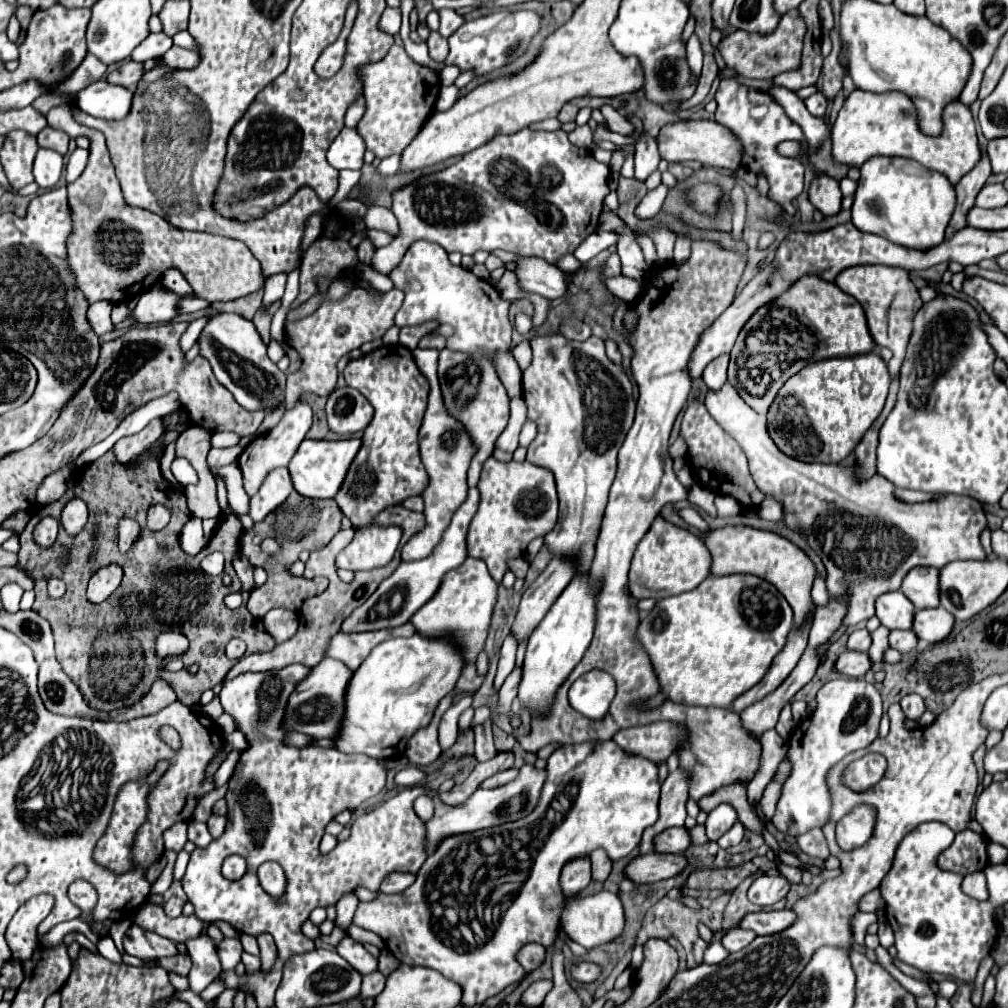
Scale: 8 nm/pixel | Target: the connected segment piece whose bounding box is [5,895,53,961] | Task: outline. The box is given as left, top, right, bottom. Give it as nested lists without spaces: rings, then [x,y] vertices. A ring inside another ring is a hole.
[[[39,895],[29,899],[25,905],[19,907],[19,911],[13,915],[9,927],[7,927],[7,943],[13,951],[13,959],[27,961],[39,947],[37,937],[37,925],[49,915],[53,907],[53,897]]]

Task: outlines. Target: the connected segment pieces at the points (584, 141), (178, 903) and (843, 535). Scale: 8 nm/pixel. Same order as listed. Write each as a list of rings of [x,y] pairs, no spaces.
[[[588,124],[576,127],[571,133],[571,143],[579,145],[581,148],[589,149],[591,147],[591,128]]]
[[[171,897],[169,901],[163,903],[163,911],[167,917],[179,917],[181,915],[181,907],[183,907],[183,901],[179,897]]]
[[[727,381],[721,391],[709,391],[705,397],[705,407],[713,415],[713,419],[739,443],[743,453],[749,459],[749,471],[757,483],[757,487],[771,495],[775,501],[783,507],[783,523],[791,531],[797,531],[807,545],[821,557],[825,569],[827,569],[827,591],[833,601],[847,603],[847,615],[841,623],[841,627],[831,635],[829,643],[817,651],[817,655],[823,655],[841,635],[845,635],[851,627],[857,627],[861,621],[867,621],[875,615],[875,601],[879,595],[901,589],[901,583],[905,575],[919,565],[929,567],[945,567],[951,561],[959,559],[985,559],[985,551],[981,547],[981,533],[987,529],[987,515],[975,499],[959,497],[959,495],[941,495],[933,501],[923,503],[905,503],[895,497],[895,487],[881,475],[873,475],[869,479],[859,477],[859,465],[823,465],[823,463],[801,463],[799,459],[793,459],[777,445],[773,445],[773,439],[769,435],[767,417],[753,411],[741,395],[737,395],[737,389]]]

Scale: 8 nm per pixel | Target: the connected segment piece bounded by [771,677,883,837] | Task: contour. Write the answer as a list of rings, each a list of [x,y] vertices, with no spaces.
[[[839,677],[825,683],[817,693],[817,709],[799,723],[791,737],[787,749],[787,761],[791,763],[791,773],[781,787],[781,797],[771,823],[785,835],[797,837],[815,827],[829,823],[831,797],[827,775],[829,769],[839,763],[845,755],[869,747],[879,735],[879,721],[883,715],[883,703],[875,685],[865,679]]]

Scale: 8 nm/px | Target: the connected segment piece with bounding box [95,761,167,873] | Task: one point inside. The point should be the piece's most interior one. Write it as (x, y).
(114, 849)

